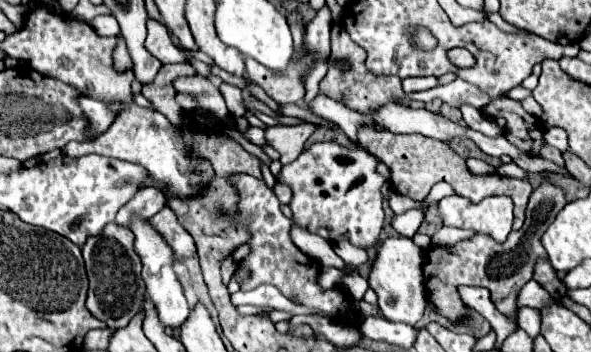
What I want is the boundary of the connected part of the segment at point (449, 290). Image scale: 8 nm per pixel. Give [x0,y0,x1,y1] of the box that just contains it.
[424,180,566,320]

